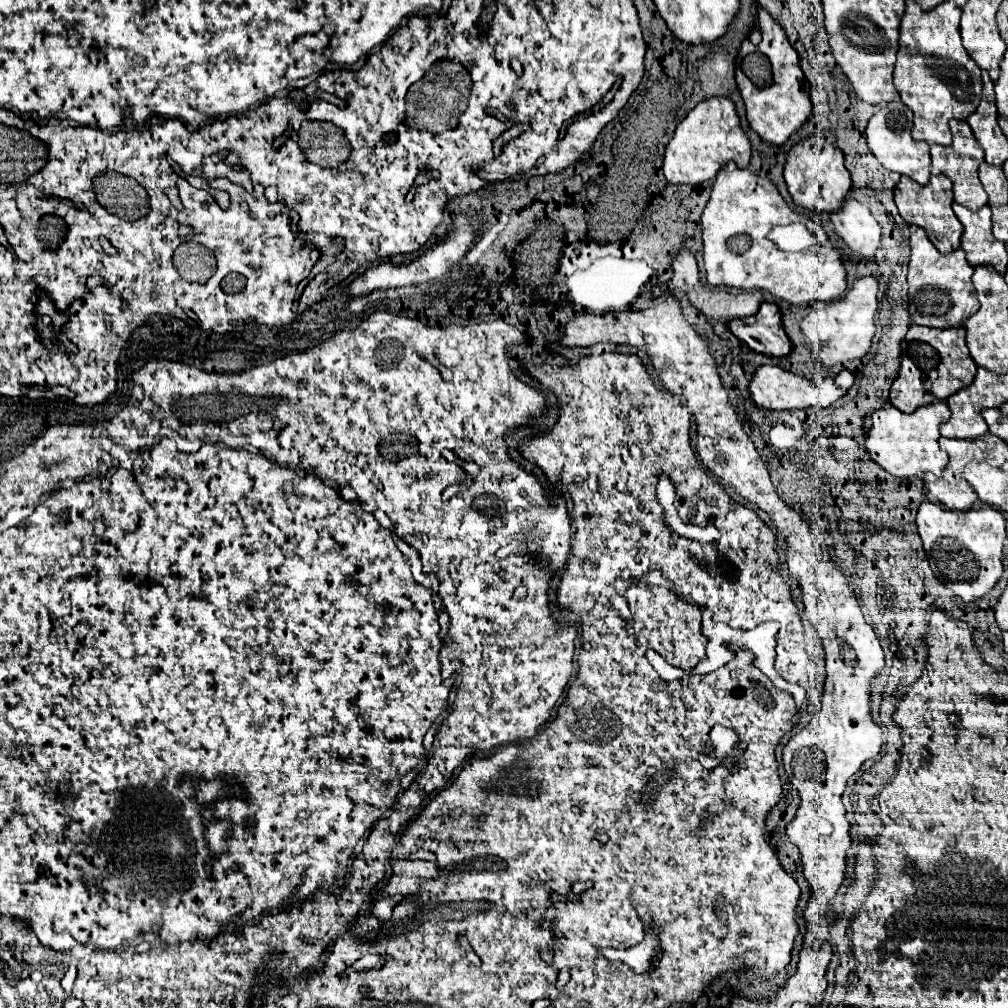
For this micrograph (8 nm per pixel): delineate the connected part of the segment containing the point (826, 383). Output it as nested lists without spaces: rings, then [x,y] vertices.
[[[760,366],[754,378],[750,380],[750,394],[756,406],[766,408],[766,410],[798,410],[798,408],[828,408],[832,406],[838,398],[842,398],[854,384],[854,374],[850,370],[842,370],[836,380],[834,378],[824,378],[824,380],[808,380],[800,378],[780,366]]]

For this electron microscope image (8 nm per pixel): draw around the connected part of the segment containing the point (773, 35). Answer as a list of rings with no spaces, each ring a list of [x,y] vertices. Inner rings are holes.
[[[758,6],[758,22],[760,28],[764,32],[760,46],[750,46],[746,44],[746,48],[742,50],[742,54],[738,54],[738,60],[750,52],[750,50],[760,50],[764,56],[768,56],[770,66],[772,66],[772,82],[766,88],[758,88],[756,84],[752,84],[746,74],[740,70],[740,66],[736,68],[736,82],[738,82],[738,90],[744,98],[746,104],[746,116],[750,122],[750,128],[754,132],[758,132],[758,136],[774,146],[780,146],[788,140],[788,136],[792,132],[796,132],[812,114],[812,102],[810,102],[810,84],[804,76],[804,72],[800,70],[798,64],[798,54],[792,48],[792,44],[786,38],[784,28],[762,8]]]

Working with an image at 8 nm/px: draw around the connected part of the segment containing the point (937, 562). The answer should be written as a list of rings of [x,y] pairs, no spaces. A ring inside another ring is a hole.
[[[922,502],[918,508],[916,524],[932,572],[960,600],[978,600],[998,584],[1004,572],[1002,546],[1006,540],[1006,520],[1002,512],[994,508],[956,512],[936,506],[932,502]]]

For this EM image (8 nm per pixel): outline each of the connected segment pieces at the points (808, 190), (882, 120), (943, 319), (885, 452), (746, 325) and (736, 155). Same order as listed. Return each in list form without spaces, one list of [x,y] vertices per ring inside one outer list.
[[[810,140],[798,142],[788,152],[786,166],[784,166],[784,180],[788,184],[788,192],[792,200],[798,206],[804,206],[816,212],[834,212],[834,208],[838,210],[852,188],[850,172],[844,166],[844,158],[842,150],[836,148],[834,144],[822,142],[814,146]]]
[[[888,102],[874,110],[874,116],[868,122],[866,128],[866,142],[872,154],[878,158],[878,162],[890,170],[904,176],[910,176],[918,184],[926,186],[930,178],[930,152],[926,142],[914,142],[912,136],[912,112],[902,102]]]
[[[912,226],[910,234],[910,316],[914,324],[928,328],[962,328],[964,322],[978,310],[978,298],[972,286],[974,268],[968,264],[966,254],[958,248],[950,254],[940,254],[928,240],[926,232],[918,226]]]
[[[944,400],[922,406],[918,408],[918,412],[912,414],[904,414],[892,404],[886,404],[874,412],[872,420],[874,426],[866,438],[866,450],[880,468],[898,478],[914,478],[922,476],[924,472],[932,472],[936,476],[942,474],[942,470],[948,464],[948,454],[942,452],[938,446],[938,428],[940,424],[950,420],[950,408]]]
[[[762,302],[758,314],[732,320],[728,322],[728,328],[738,340],[746,342],[758,354],[772,358],[782,358],[790,354],[792,344],[784,332],[782,314],[776,304]]]
[[[706,98],[678,124],[674,138],[670,140],[664,154],[664,176],[672,184],[702,184],[716,178],[718,170],[734,160],[738,168],[746,168],[752,156],[752,146],[748,136],[740,126],[734,102],[730,98]]]

